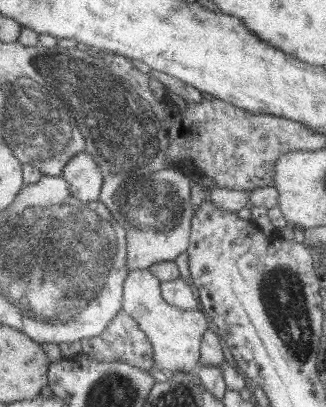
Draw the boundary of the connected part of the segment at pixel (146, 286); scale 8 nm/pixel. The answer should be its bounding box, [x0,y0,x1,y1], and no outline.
[122,269,212,375]

